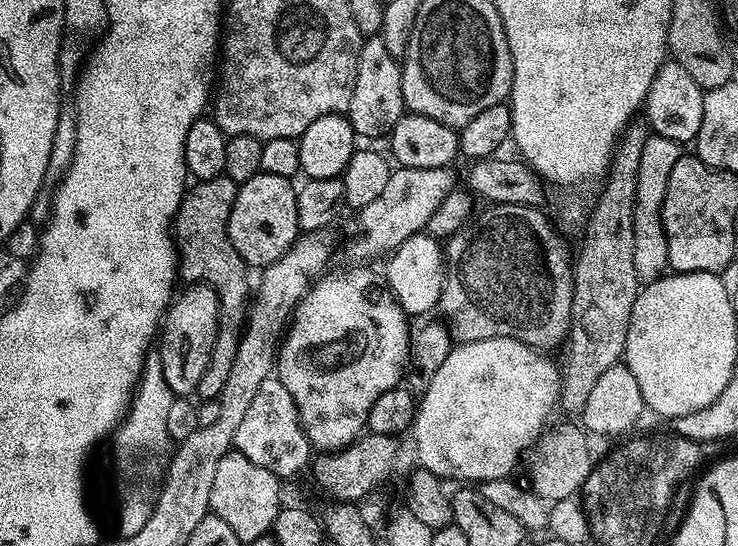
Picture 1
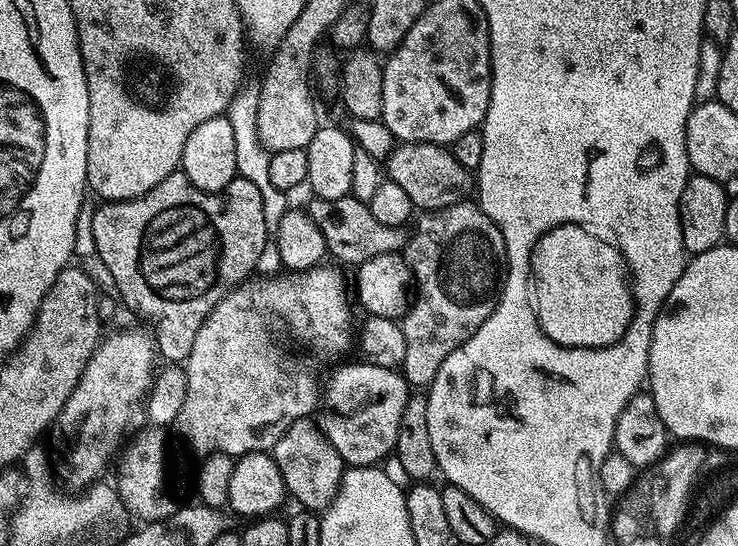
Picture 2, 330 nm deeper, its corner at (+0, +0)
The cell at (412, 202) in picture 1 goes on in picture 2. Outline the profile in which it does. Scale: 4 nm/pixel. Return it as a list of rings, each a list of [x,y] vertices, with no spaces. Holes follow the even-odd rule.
[[[317,266],[311,268],[309,272],[300,272],[297,274],[275,275],[271,278],[256,278],[251,282],[245,282],[228,292],[218,302],[218,306],[214,306],[214,310],[210,310],[210,314],[206,318],[206,322],[202,322],[202,330],[198,330],[198,338],[194,338],[194,346],[190,350],[186,361],[186,371],[188,381],[186,382],[186,402],[182,402],[182,414],[178,414],[175,427],[180,428],[180,432],[184,435],[184,440],[197,452],[197,457],[203,458],[209,452],[225,452],[227,456],[233,458],[244,456],[247,452],[267,452],[271,453],[272,448],[278,442],[278,438],[282,438],[282,434],[286,434],[286,430],[294,422],[303,420],[313,415],[312,411],[318,408],[318,384],[311,380],[304,372],[295,372],[292,368],[287,368],[282,361],[276,360],[276,344],[272,341],[270,333],[264,329],[264,315],[272,312],[276,308],[276,312],[284,320],[292,320],[292,328],[304,340],[309,340],[312,344],[321,344],[328,352],[344,352],[348,347],[354,344],[354,332],[352,328],[352,308],[348,305],[348,296],[350,300],[350,288],[344,285],[344,280],[332,268],[324,268],[325,266]]]

